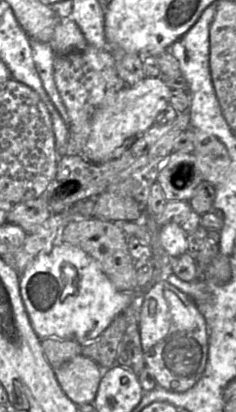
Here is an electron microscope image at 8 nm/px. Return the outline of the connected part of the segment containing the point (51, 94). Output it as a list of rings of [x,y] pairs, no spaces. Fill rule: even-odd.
[[[31,40],[32,57],[35,68],[41,80],[43,89],[51,100],[52,104],[60,114],[63,122],[68,128],[69,136],[69,118],[66,108],[59,96],[54,81],[54,53],[50,43],[43,43]]]

